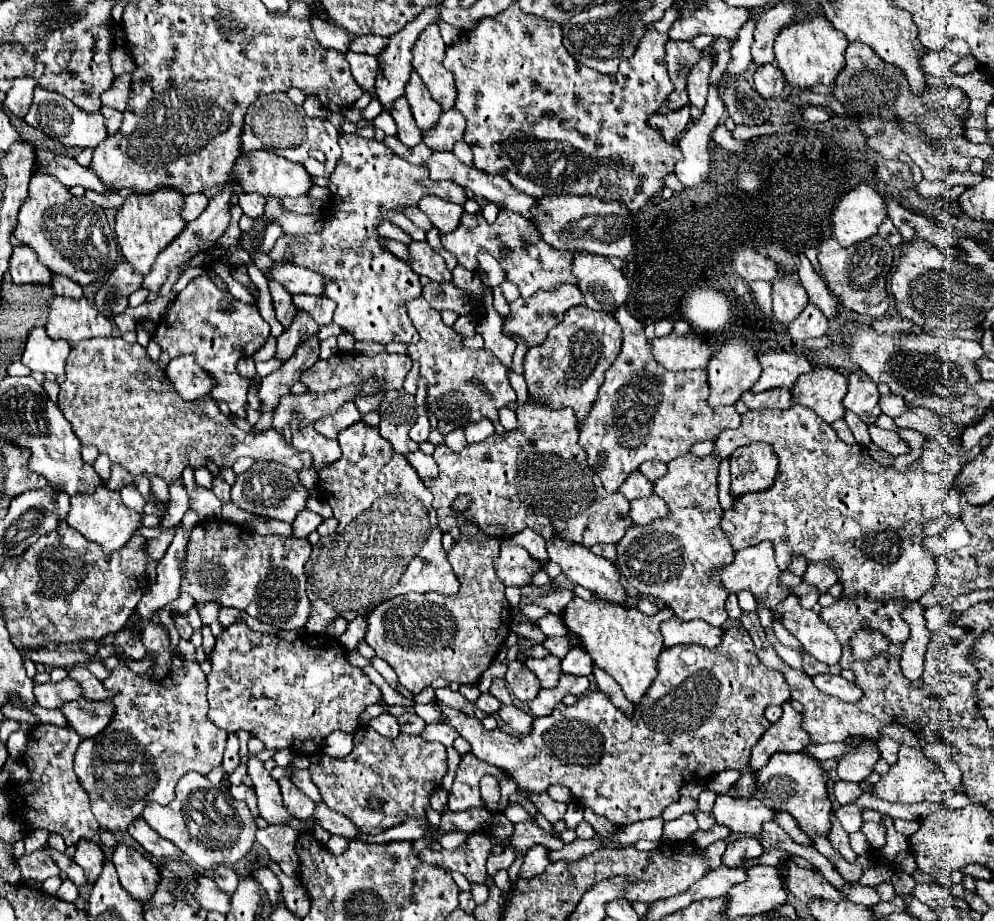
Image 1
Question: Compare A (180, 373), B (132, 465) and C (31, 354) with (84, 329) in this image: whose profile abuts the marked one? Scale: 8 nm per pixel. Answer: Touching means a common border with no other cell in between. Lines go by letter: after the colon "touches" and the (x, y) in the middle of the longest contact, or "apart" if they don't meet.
A: apart
B: touches (91, 338)
C: touches (56, 340)

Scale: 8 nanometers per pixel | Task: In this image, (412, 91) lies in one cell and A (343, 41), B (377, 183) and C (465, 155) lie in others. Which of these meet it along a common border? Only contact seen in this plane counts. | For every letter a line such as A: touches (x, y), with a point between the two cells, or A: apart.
A: apart
B: apart
C: apart

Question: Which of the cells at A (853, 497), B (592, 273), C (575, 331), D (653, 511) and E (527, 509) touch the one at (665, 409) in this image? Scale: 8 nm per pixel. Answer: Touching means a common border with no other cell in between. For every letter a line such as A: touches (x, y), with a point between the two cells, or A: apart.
A: touches (729, 428)
B: touches (617, 308)
C: touches (607, 368)
D: apart
E: touches (590, 465)

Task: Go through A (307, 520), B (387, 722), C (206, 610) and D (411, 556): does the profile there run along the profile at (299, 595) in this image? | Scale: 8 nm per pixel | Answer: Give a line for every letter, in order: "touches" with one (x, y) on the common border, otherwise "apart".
A: touches (298, 537)
B: apart
C: touches (209, 601)
D: touches (305, 587)

